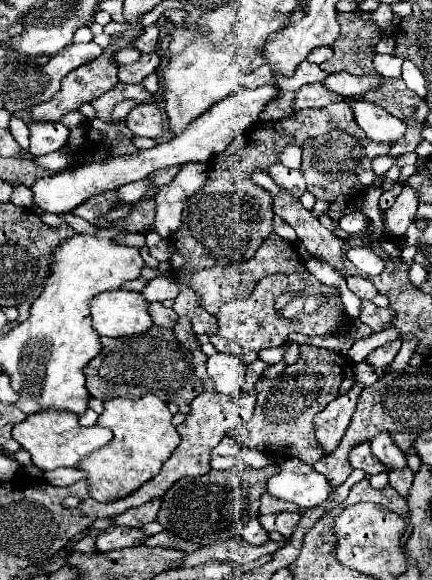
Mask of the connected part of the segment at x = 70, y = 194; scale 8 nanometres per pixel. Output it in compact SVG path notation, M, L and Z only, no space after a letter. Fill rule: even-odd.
M267 83L265 87L259 87L255 91L239 91L235 95L229 95L229 97L221 99L219 103L215 103L203 115L193 119L181 135L173 137L167 143L161 143L161 145L157 145L153 149L147 149L147 151L139 151L139 153L129 155L129 157L107 159L103 163L91 163L91 165L85 165L85 167L79 167L79 169L73 169L73 171L57 173L53 177L37 179L31 187L33 201L43 211L57 213L57 215L59 213L69 213L89 197L99 195L107 189L117 189L117 187L121 187L125 183L131 183L131 181L145 179L157 169L165 169L165 167L171 167L171 165L185 165L185 163L207 163L211 159L211 155L223 153L235 137L239 137L251 123L255 123L259 119L259 113L263 111L263 107L275 95L277 95L277 89L273 87L273 83Z

